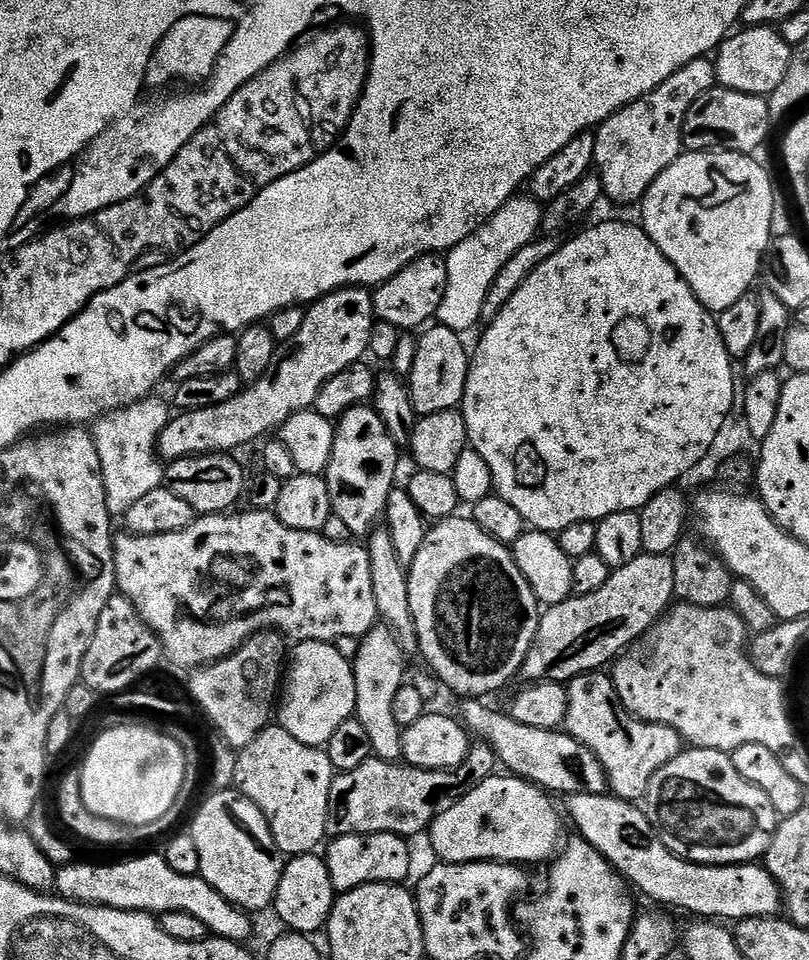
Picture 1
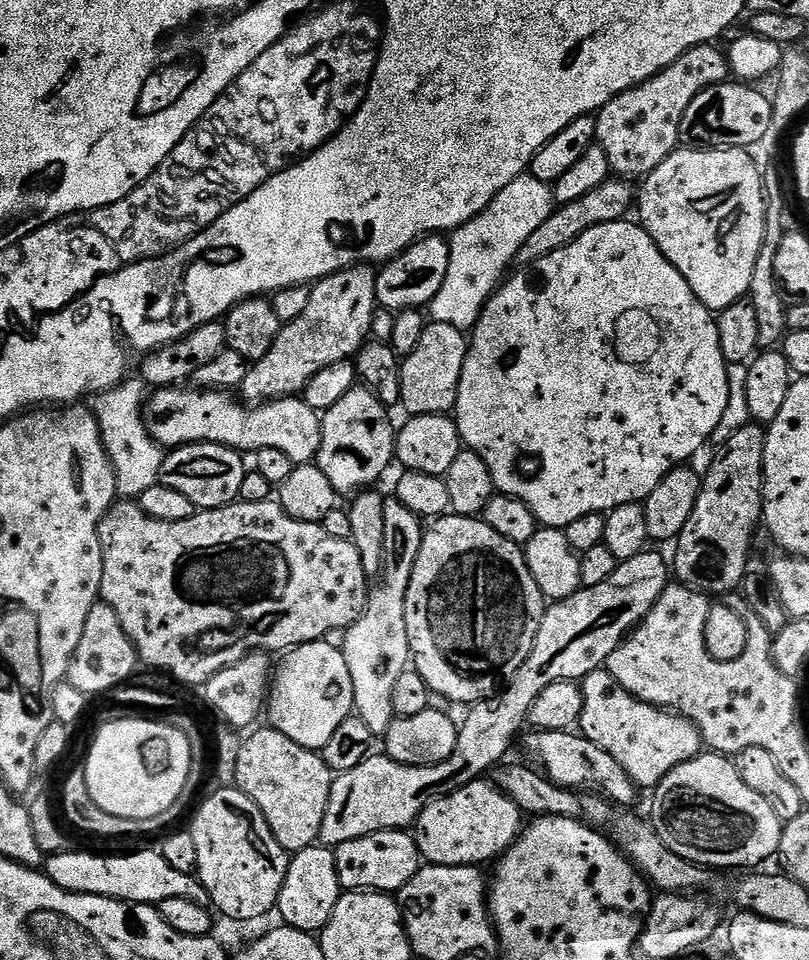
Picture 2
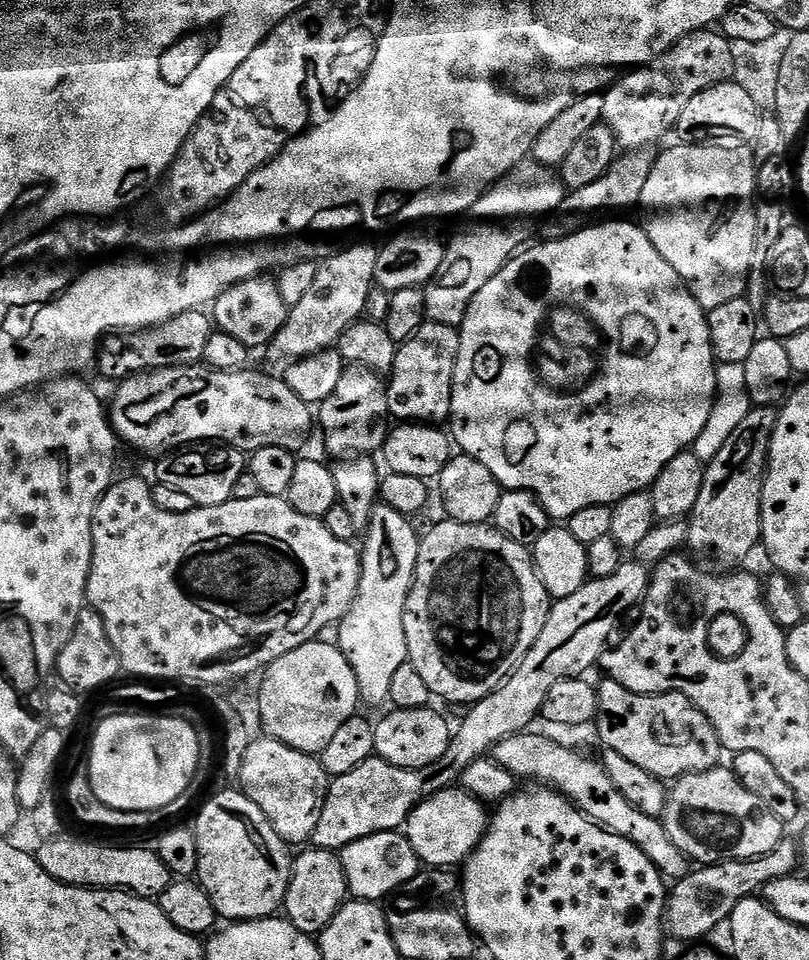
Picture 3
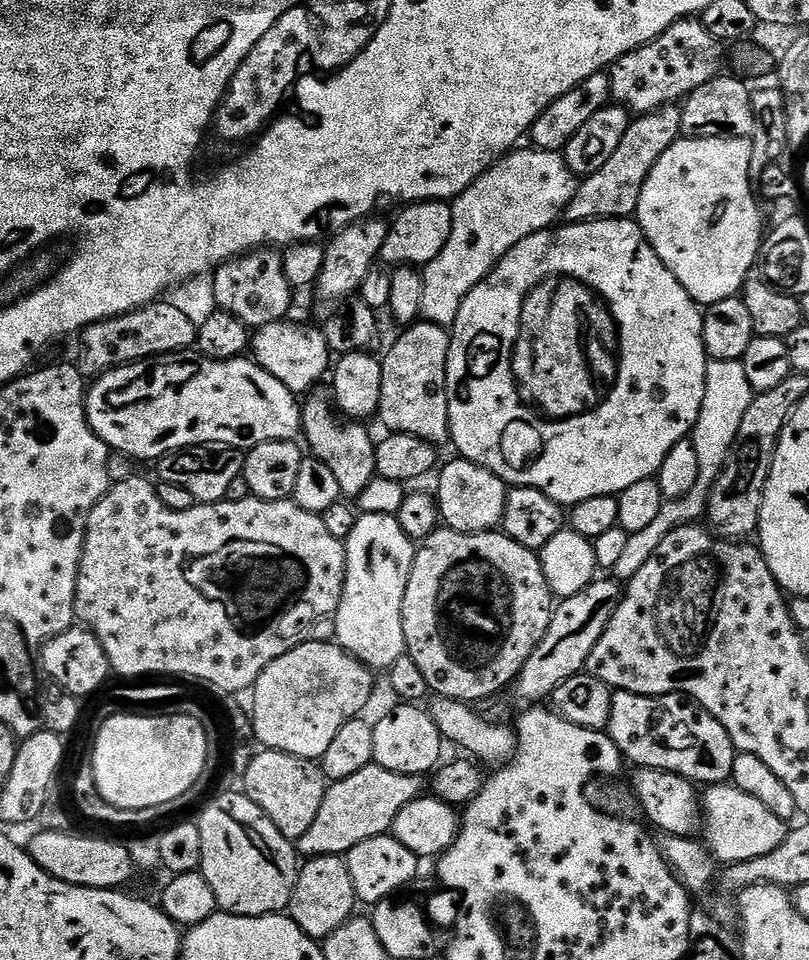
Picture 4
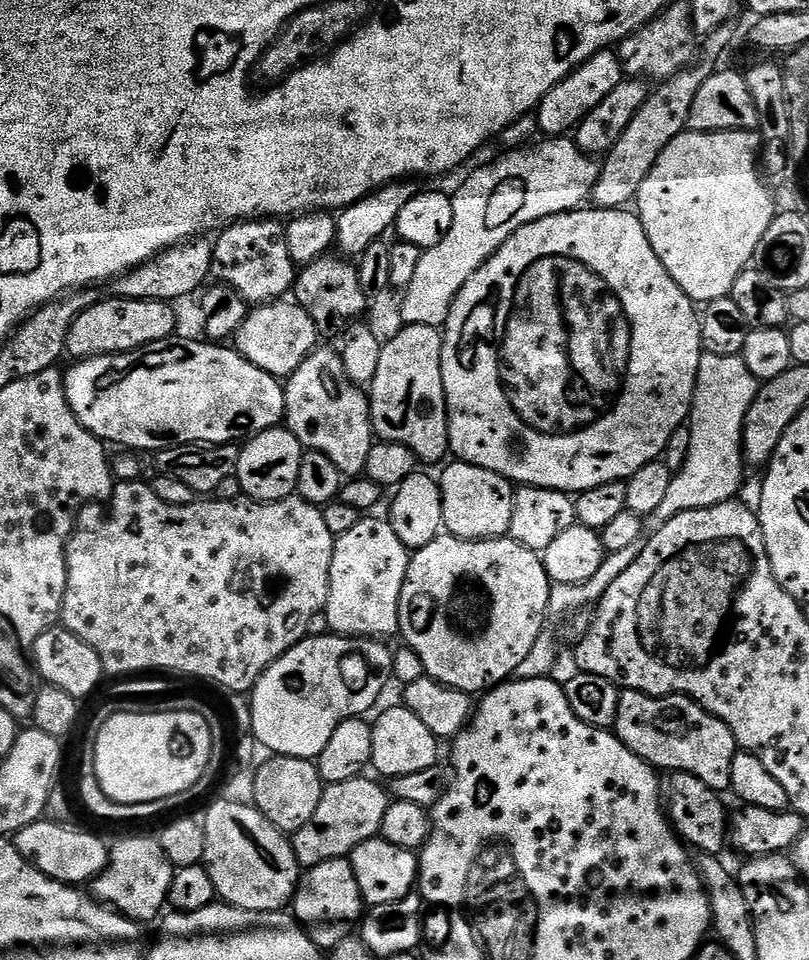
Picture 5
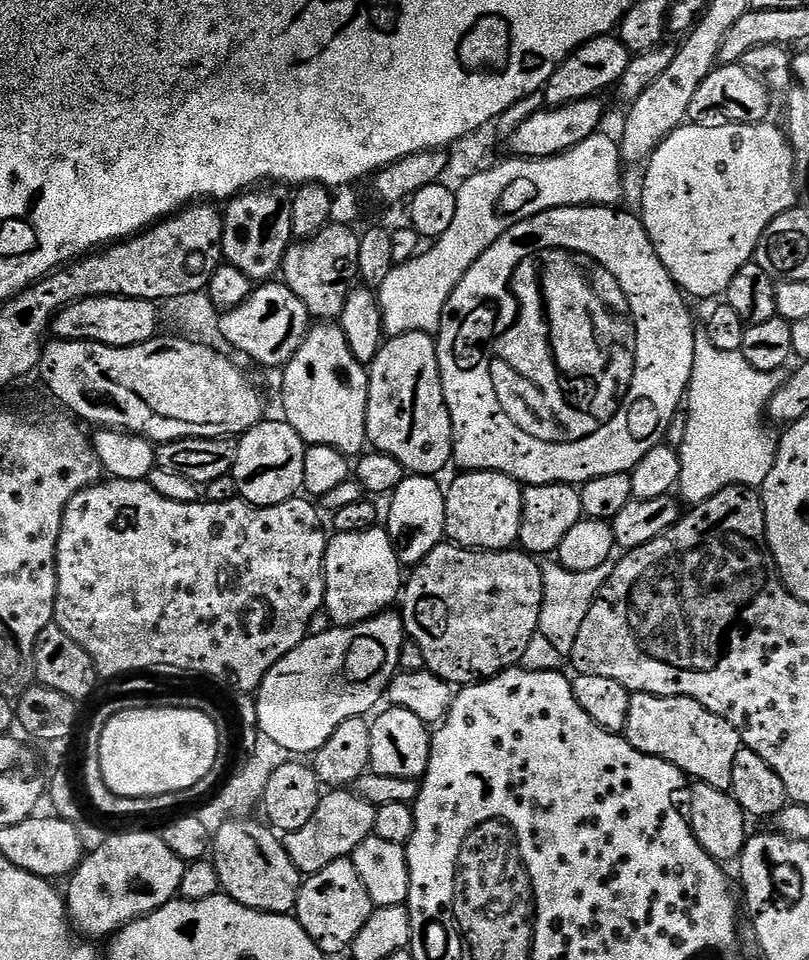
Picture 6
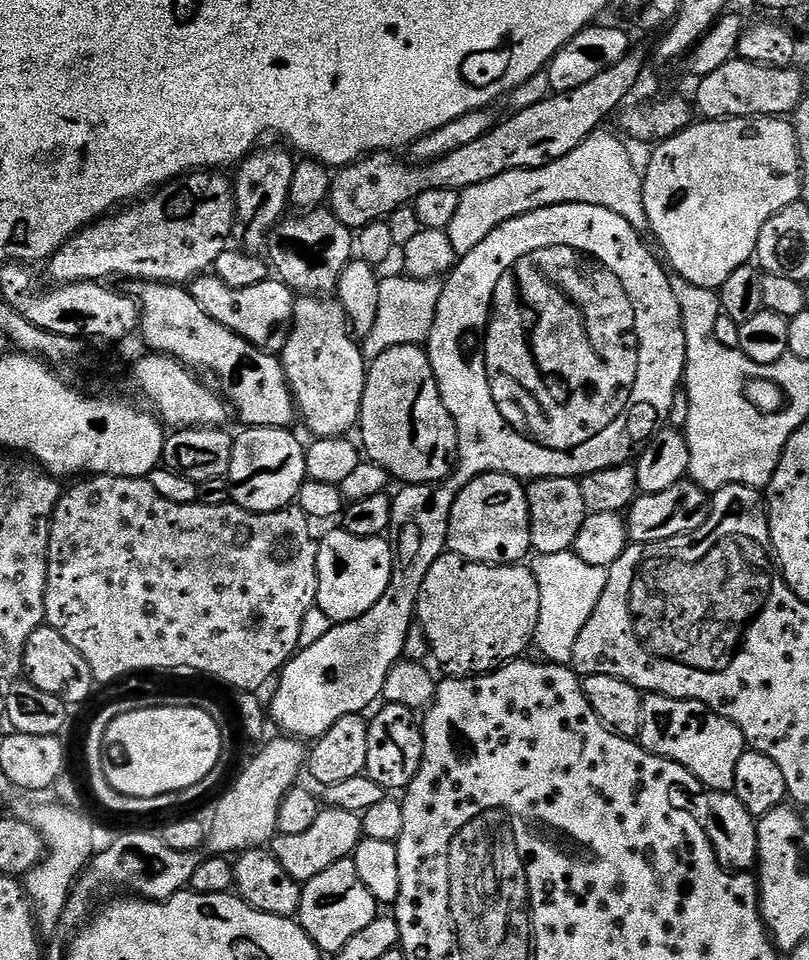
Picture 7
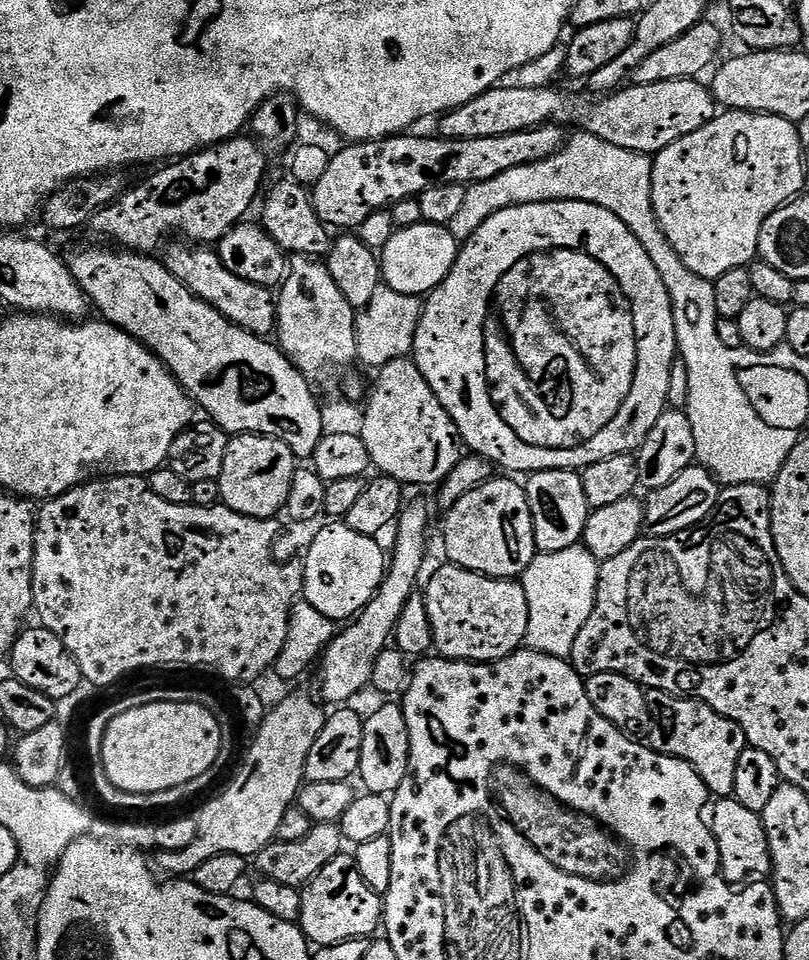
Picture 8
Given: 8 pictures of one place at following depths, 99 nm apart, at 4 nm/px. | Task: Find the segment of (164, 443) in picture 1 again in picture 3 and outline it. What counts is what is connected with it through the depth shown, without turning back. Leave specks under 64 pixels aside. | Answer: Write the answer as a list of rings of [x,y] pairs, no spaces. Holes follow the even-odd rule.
[[[360,242],[349,243],[344,246],[349,248],[341,252],[340,249],[333,251],[319,265],[310,294],[304,295],[302,302],[290,309],[287,322],[266,349],[268,360],[274,367],[284,370],[297,360],[335,349],[349,326],[364,316],[366,298],[370,298],[370,290],[376,282],[378,248],[377,245],[356,243]]]

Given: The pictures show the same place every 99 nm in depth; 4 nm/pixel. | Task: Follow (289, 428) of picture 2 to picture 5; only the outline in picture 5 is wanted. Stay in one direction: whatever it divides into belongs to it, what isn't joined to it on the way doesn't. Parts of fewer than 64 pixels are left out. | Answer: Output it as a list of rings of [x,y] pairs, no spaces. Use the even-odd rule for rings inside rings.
[[[176,339],[159,340],[153,344],[147,344],[144,348],[139,348],[137,352],[123,352],[121,356],[90,356],[73,363],[76,365],[64,372],[64,393],[78,418],[78,422],[82,422],[82,426],[86,426],[86,430],[90,430],[98,439],[107,442],[109,445],[121,444],[124,450],[155,454],[164,451],[166,448],[178,448],[182,444],[236,444],[237,442],[247,442],[253,436],[277,427],[285,419],[284,384],[277,377],[266,374],[266,370],[258,370],[258,366],[250,363],[241,352],[236,351],[235,347],[221,346],[216,342],[205,342],[203,339],[201,339],[202,341]]]

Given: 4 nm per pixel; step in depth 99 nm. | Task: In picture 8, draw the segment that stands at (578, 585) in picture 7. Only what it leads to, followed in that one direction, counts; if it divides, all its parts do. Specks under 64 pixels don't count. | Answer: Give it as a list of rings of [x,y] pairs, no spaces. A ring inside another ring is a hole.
[[[583,546],[542,552],[532,559],[522,577],[530,606],[524,644],[531,651],[547,656],[571,657],[574,638],[578,638],[582,626],[586,626],[586,618],[590,618],[594,610],[600,565],[601,561],[595,560]]]

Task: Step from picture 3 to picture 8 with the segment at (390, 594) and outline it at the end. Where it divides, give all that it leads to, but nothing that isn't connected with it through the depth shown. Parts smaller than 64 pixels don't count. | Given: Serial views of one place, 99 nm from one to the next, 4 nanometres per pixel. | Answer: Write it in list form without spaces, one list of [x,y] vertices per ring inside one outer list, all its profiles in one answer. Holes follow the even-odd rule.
[[[328,522],[324,529],[312,540],[312,545],[308,548],[308,553],[303,553],[304,561],[304,590],[303,599],[318,614],[326,614],[333,622],[351,621],[363,612],[364,607],[376,596],[376,591],[380,589],[380,583],[384,580],[386,571],[386,552],[380,549],[380,540],[375,536],[358,534],[358,530],[350,530],[347,523]]]

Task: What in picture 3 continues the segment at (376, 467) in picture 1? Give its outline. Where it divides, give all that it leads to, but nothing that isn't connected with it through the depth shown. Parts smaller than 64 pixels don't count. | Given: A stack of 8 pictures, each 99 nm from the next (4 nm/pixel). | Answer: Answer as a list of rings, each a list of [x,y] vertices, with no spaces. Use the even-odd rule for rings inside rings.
[[[345,367],[341,381],[338,382],[334,394],[318,405],[318,428],[324,431],[324,444],[332,458],[355,458],[372,456],[379,453],[384,440],[390,431],[390,413],[388,410],[388,386],[385,377],[379,372],[371,372],[369,368]]]

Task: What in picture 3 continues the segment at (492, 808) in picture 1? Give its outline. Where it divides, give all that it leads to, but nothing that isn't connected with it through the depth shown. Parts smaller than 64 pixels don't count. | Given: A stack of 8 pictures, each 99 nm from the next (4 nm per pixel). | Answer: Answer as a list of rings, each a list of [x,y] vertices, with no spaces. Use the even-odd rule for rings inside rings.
[[[453,786],[426,798],[408,816],[402,831],[421,865],[432,870],[452,870],[463,865],[488,832],[490,812],[462,786]]]

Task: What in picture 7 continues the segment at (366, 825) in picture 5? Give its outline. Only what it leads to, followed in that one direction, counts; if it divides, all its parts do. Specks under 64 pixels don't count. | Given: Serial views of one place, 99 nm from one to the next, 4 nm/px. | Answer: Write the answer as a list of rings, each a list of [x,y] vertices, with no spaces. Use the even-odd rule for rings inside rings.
[[[325,807],[314,818],[309,828],[303,834],[277,834],[270,841],[270,851],[278,866],[294,878],[301,886],[308,884],[322,870],[330,870],[334,862],[346,860],[356,851],[357,846],[362,839],[362,820],[357,813],[341,808]]]

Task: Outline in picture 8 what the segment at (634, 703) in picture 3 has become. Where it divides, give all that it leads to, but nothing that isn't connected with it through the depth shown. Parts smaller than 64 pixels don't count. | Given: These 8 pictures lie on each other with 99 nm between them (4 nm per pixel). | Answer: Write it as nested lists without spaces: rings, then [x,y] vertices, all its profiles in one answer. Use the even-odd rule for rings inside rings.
[[[648,692],[648,705],[652,715],[651,747],[666,756],[685,760],[698,773],[709,793],[716,798],[728,798],[734,793],[734,774],[738,774],[738,758],[748,747],[748,739],[730,718],[718,714],[701,700],[674,696],[671,692]]]

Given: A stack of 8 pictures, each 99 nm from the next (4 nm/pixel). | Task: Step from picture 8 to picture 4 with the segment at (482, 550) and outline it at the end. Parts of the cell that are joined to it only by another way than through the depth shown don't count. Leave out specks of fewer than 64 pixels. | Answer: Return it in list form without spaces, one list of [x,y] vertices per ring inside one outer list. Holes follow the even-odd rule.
[[[455,458],[438,472],[440,485],[434,491],[434,499],[439,508],[439,519],[443,527],[453,528],[456,532],[490,532],[501,527],[506,506],[508,488],[504,481],[497,478],[481,464],[463,458]]]

